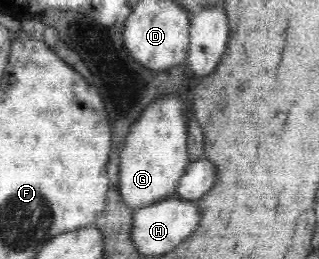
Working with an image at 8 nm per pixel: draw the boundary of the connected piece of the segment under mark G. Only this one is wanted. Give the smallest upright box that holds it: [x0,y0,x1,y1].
[119,94,191,210]

